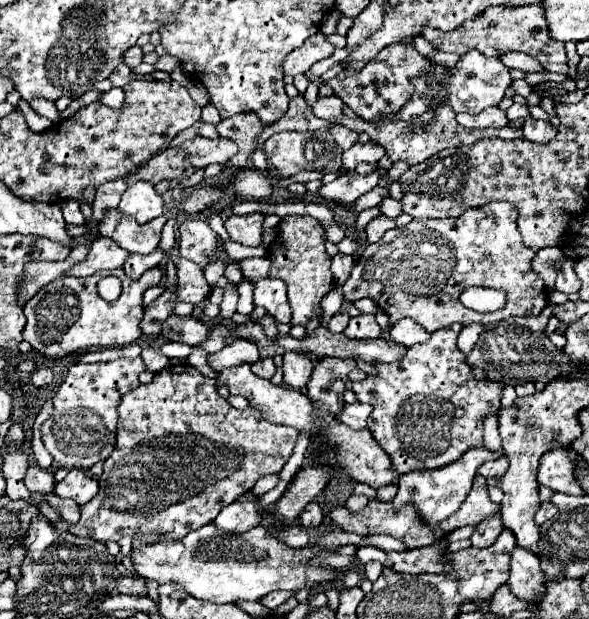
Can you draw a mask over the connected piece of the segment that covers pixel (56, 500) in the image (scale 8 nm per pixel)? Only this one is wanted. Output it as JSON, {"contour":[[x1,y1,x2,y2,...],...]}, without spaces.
{"contour":[[50,493,44,497,44,501,58,511,58,515,68,521,68,523,76,523,80,519,80,513,78,513,78,505,72,501,72,499,62,499,62,497,56,497,56,493]]}

